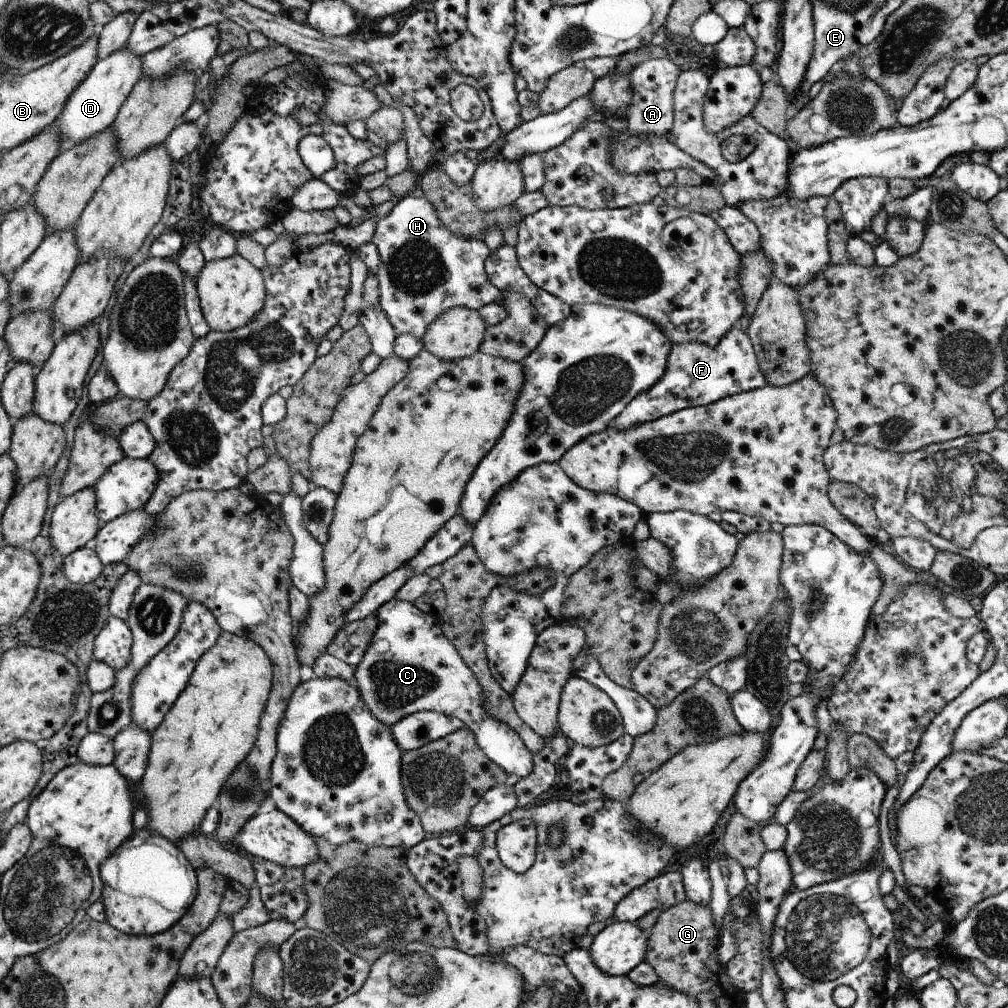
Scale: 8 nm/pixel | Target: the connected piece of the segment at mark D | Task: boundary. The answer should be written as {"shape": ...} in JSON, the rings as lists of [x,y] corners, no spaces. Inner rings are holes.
{"shape":[[[128,47],[115,50],[109,57],[103,58],[89,72],[89,76],[69,96],[65,108],[57,116],[54,124],[61,132],[61,146],[71,147],[97,135],[110,127],[116,120],[125,100],[132,94],[137,80],[142,77],[143,62],[141,55],[133,53]]]}

